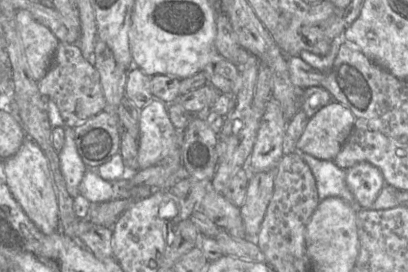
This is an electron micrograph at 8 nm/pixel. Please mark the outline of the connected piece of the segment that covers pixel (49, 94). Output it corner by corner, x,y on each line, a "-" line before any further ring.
59,42
52,64
46,75
37,82
37,86
41,95
54,101
67,127
83,124
107,107
99,73
84,58
78,44

